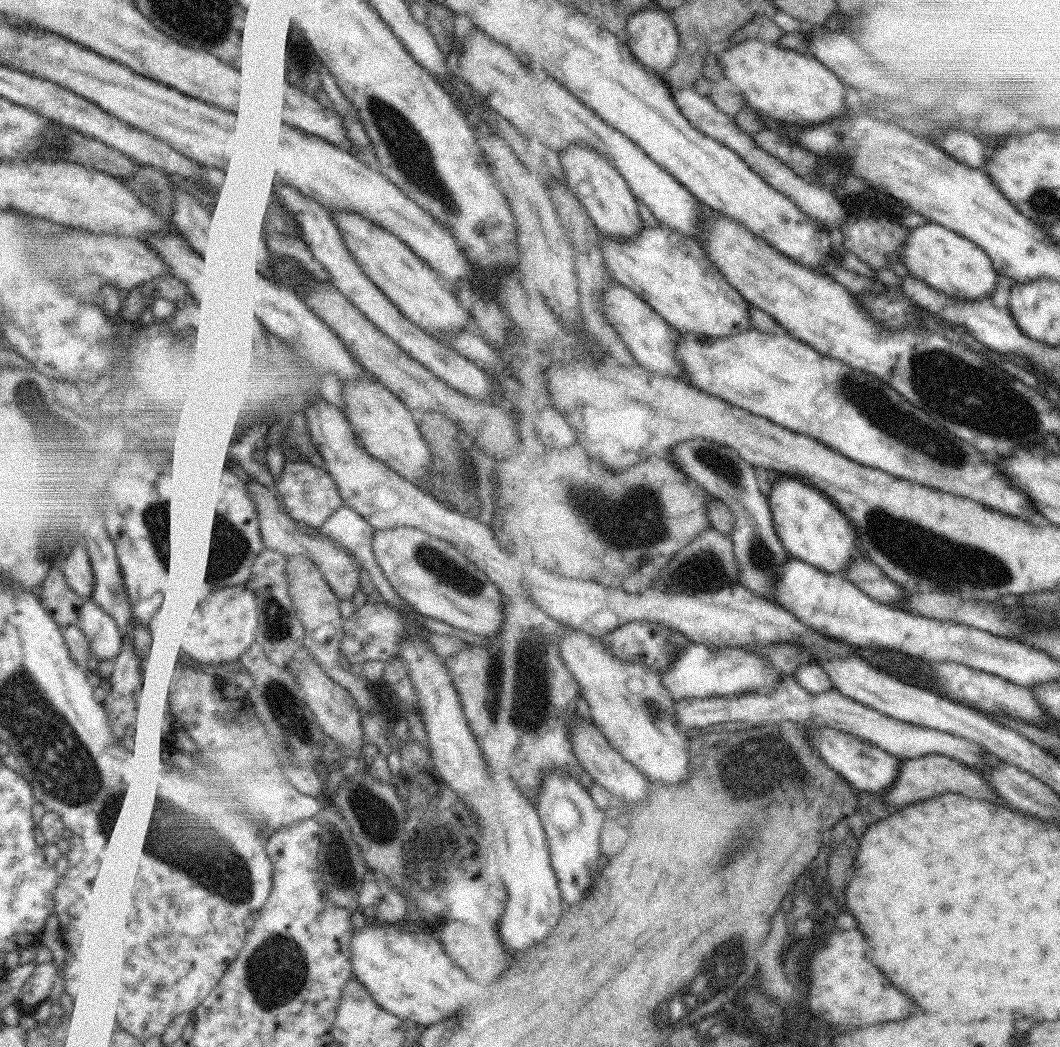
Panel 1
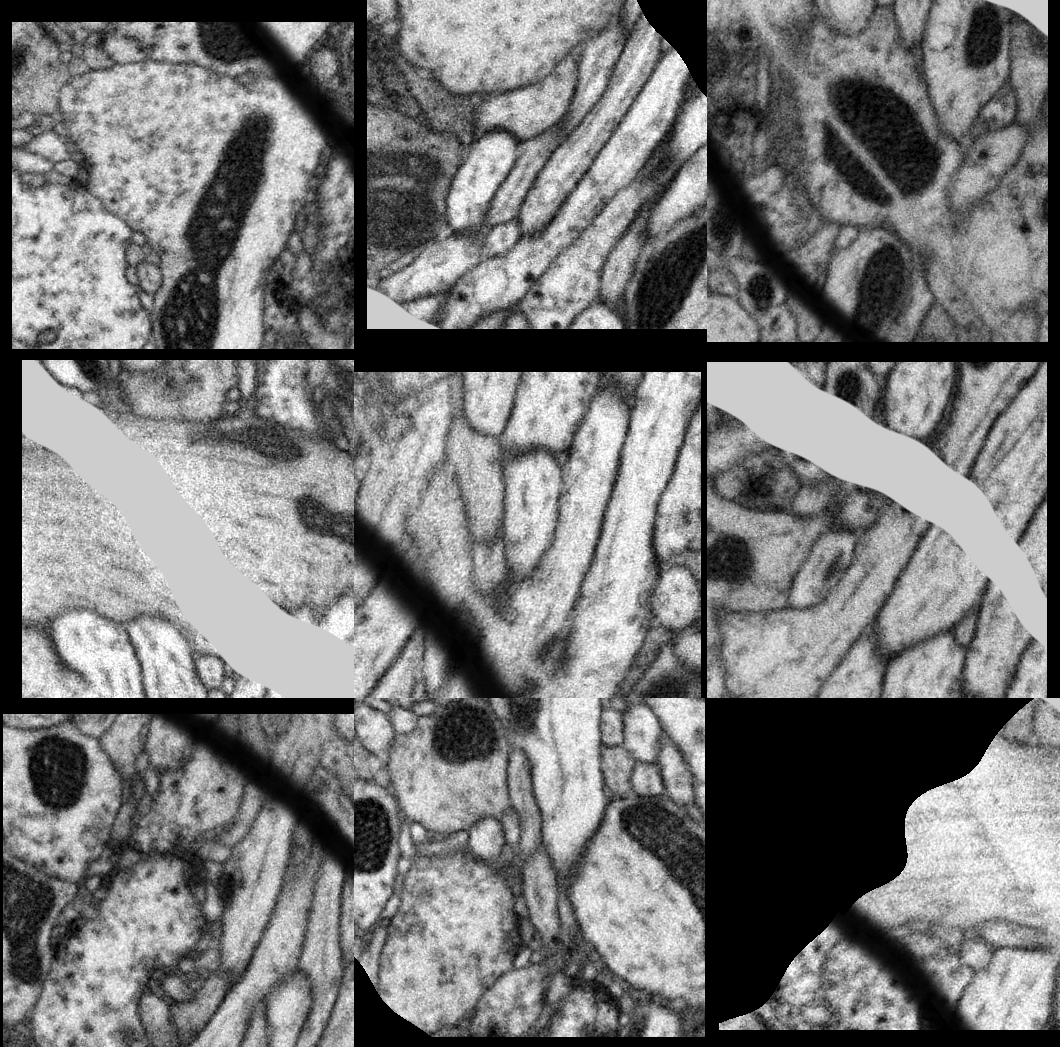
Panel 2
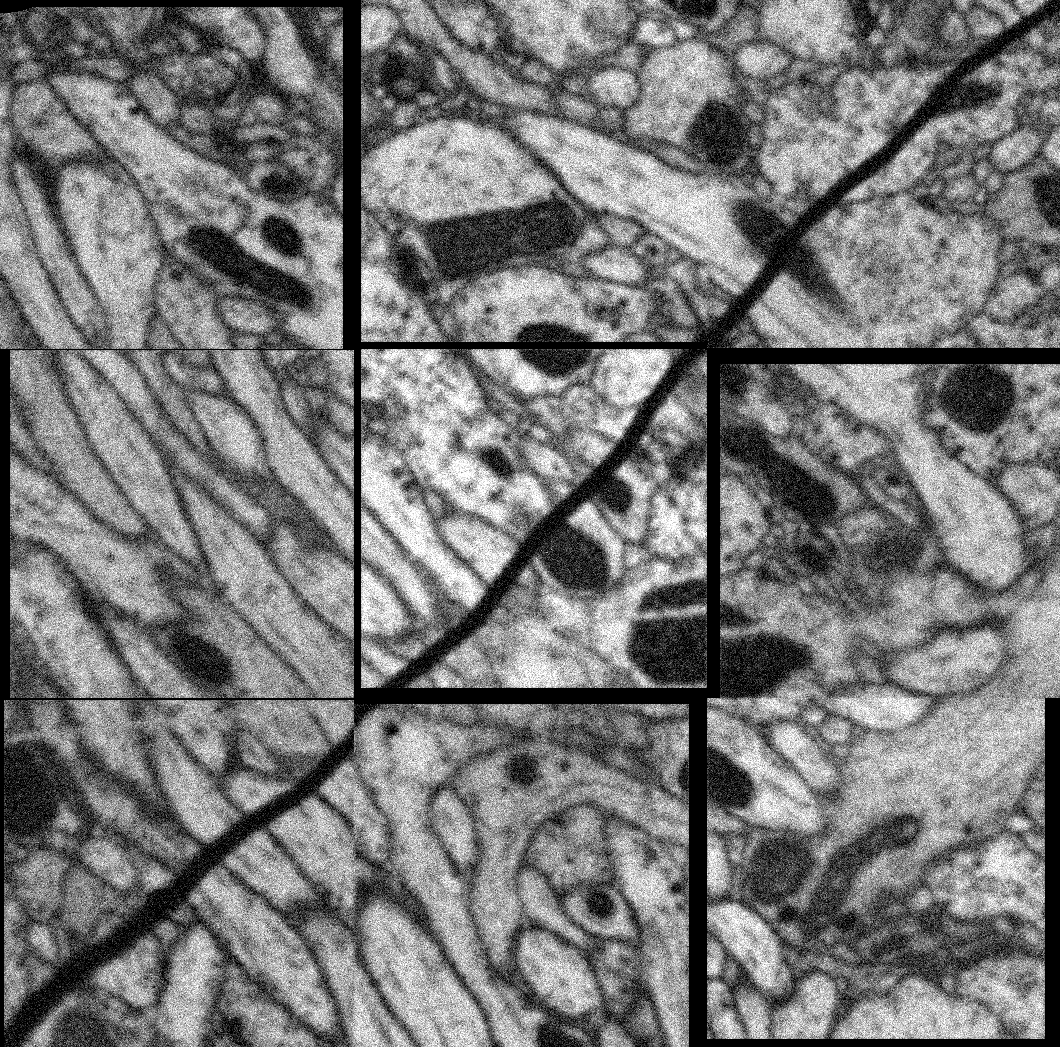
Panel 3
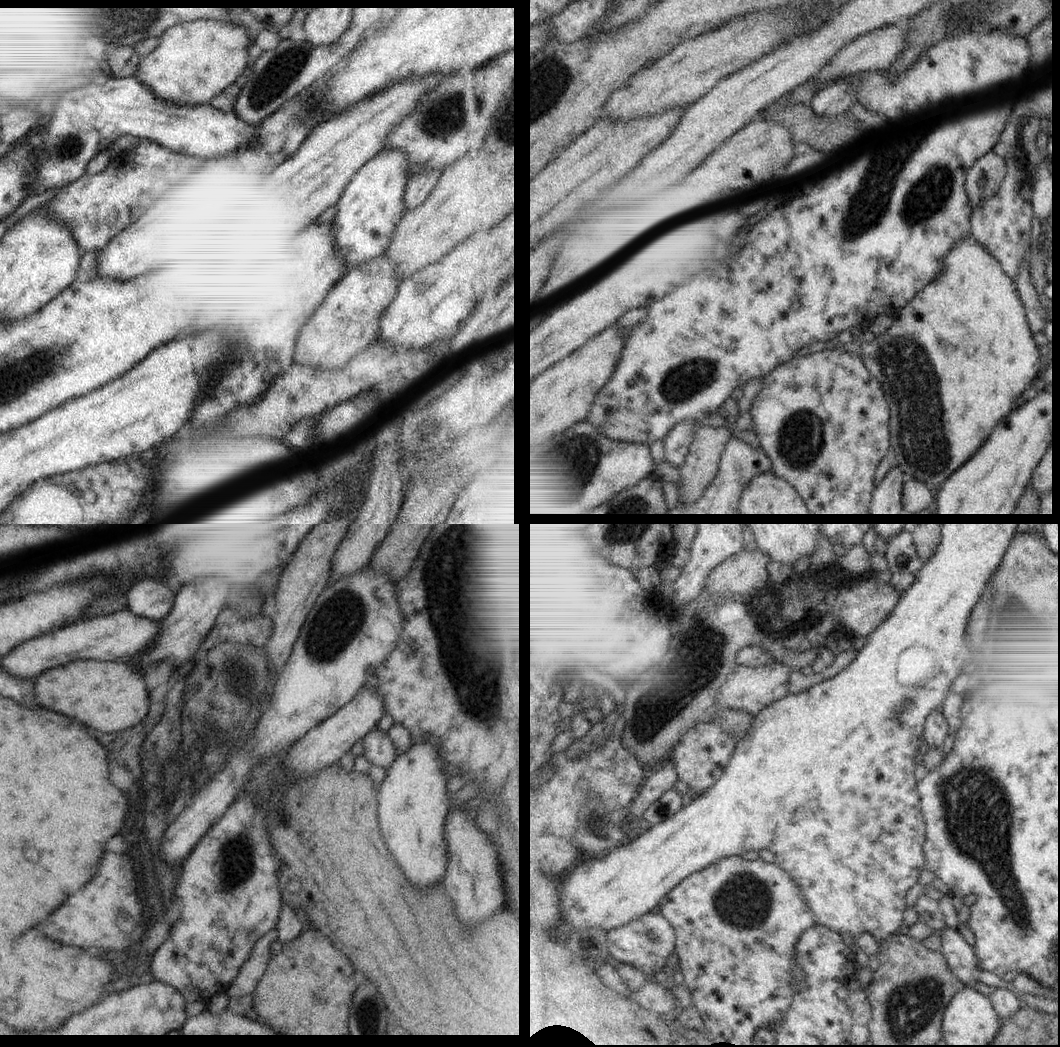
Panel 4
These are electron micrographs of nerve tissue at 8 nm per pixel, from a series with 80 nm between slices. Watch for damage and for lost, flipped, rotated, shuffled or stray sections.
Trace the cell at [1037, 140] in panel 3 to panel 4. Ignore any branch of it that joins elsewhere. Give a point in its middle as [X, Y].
[963, 958]

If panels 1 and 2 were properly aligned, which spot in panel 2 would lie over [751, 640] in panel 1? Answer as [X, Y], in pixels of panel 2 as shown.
[468, 321]

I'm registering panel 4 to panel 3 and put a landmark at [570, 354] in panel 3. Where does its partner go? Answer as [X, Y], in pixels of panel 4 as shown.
[794, 462]

